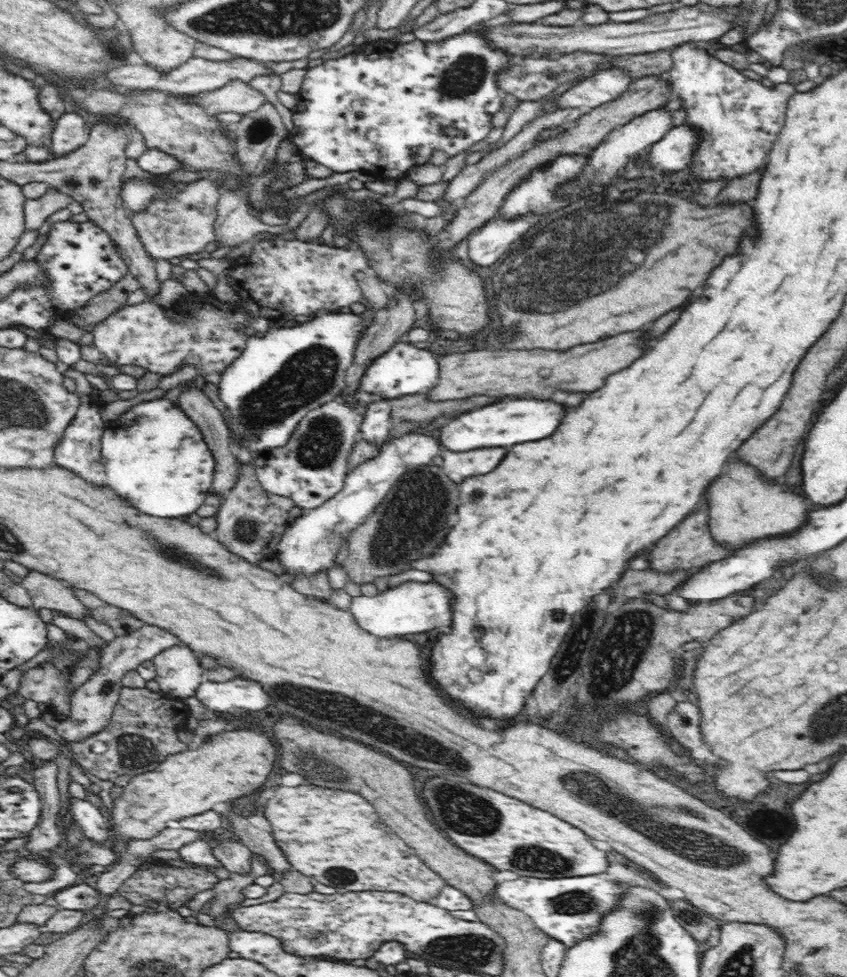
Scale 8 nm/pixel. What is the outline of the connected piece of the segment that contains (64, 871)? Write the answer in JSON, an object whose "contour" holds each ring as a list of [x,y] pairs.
{"contour":[[[50,853],[52,853],[52,856],[50,856],[51,858],[49,859],[56,866],[53,878],[45,880],[45,882],[24,883],[24,890],[34,896],[54,896],[56,892],[60,892],[60,890],[70,888],[76,884],[78,874],[74,869],[72,869],[72,867],[70,867],[70,863],[68,863],[66,859],[62,859],[62,857],[58,856],[56,853]]]}

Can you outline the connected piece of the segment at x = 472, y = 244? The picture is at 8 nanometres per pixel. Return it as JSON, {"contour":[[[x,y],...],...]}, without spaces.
{"contour":[[[522,216],[518,220],[502,220],[499,217],[486,222],[467,236],[470,262],[478,266],[490,266],[515,242],[516,236],[528,232],[532,224],[538,224],[540,216]]]}

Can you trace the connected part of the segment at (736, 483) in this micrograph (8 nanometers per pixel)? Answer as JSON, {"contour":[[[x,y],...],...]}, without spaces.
{"contour":[[[730,462],[728,474],[720,476],[708,488],[710,504],[710,530],[712,536],[724,546],[744,546],[756,538],[776,534],[790,534],[806,522],[806,502],[802,496],[790,492],[788,486],[770,484],[756,470],[744,462]]]}

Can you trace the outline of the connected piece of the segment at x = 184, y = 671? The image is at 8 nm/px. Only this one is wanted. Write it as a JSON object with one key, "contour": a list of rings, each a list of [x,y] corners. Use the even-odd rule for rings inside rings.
{"contour":[[[176,644],[156,654],[152,662],[156,670],[153,679],[168,697],[194,697],[198,686],[205,680],[206,670],[202,669],[198,655],[190,647]]]}

